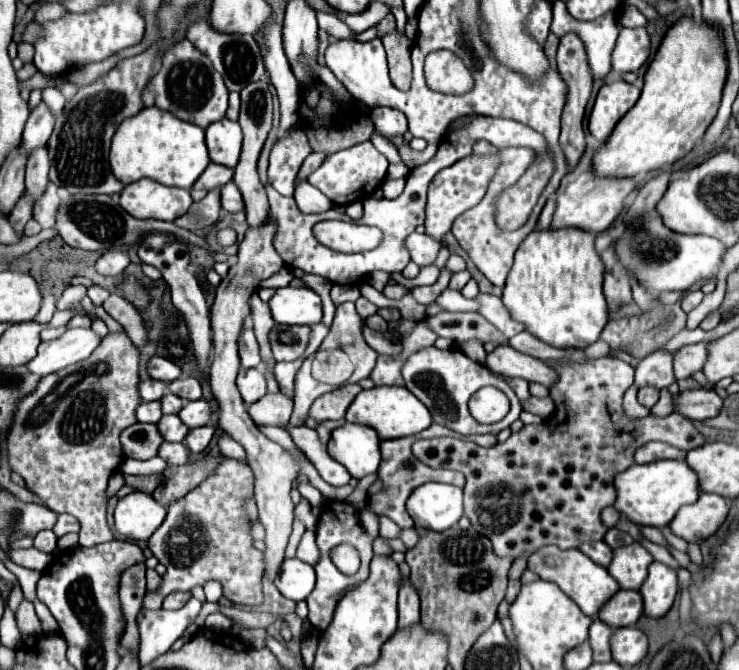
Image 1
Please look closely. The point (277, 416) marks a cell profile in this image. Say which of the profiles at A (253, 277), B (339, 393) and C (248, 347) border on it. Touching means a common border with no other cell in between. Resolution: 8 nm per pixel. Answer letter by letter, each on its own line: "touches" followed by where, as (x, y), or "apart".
A: touches (250, 416)
B: apart
C: apart

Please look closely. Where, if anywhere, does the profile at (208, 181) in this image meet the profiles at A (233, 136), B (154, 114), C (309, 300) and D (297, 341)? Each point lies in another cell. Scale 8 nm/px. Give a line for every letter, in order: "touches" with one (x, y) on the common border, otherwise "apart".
A: touches (222, 165)
B: touches (200, 175)
C: apart
D: apart

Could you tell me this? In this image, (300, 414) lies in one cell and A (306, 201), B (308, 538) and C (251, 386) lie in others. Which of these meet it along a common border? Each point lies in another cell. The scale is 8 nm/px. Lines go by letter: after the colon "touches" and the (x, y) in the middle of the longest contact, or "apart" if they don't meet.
A: apart
B: apart
C: apart

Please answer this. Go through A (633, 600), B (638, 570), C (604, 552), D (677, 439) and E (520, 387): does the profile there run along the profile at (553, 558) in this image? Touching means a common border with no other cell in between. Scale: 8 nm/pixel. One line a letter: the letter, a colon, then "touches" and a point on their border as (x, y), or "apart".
A: touches (606, 602)
B: touches (613, 577)
C: touches (591, 559)
D: touches (549, 545)
E: apart

